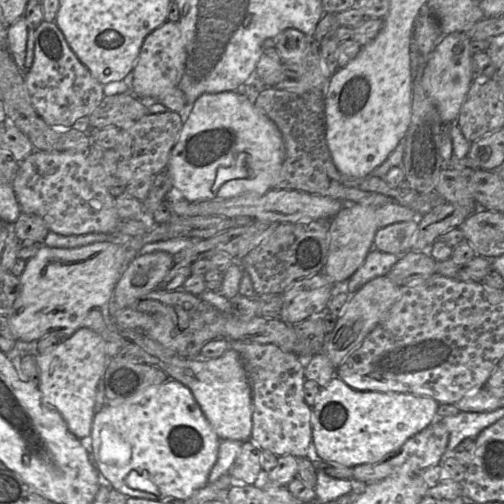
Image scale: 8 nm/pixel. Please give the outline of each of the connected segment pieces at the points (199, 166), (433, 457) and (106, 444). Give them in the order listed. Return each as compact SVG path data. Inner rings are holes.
M237 90L204 93L194 103L172 149L166 169L173 186L188 201L228 199L243 194L265 194L277 186L285 158L282 135L277 125Z
M434 421L423 431L409 438L400 449L388 459L372 463L357 465L353 468L354 482L374 483L392 474L420 474L423 470L441 464L449 442L449 432L444 424Z
M171 378L122 403L105 404L94 414L88 439L101 484L128 497L155 501L184 501L204 487L217 460L219 444L190 389Z

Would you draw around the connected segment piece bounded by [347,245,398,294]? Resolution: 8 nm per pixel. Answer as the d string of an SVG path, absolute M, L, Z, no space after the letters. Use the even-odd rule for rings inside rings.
M373 245L364 263L349 279L347 293L354 294L372 279L386 276L397 262L398 255L381 252Z

